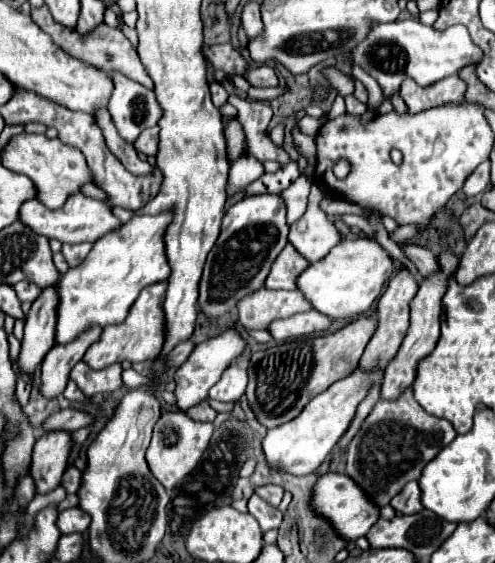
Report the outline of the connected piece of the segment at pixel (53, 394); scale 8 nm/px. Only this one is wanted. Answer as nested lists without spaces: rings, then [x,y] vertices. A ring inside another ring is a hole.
[[[91,330],[87,338],[79,338],[79,342],[71,342],[67,346],[53,346],[41,364],[41,382],[39,392],[45,398],[57,398],[63,394],[69,374],[73,366],[83,358],[85,350],[99,338],[101,330]]]

